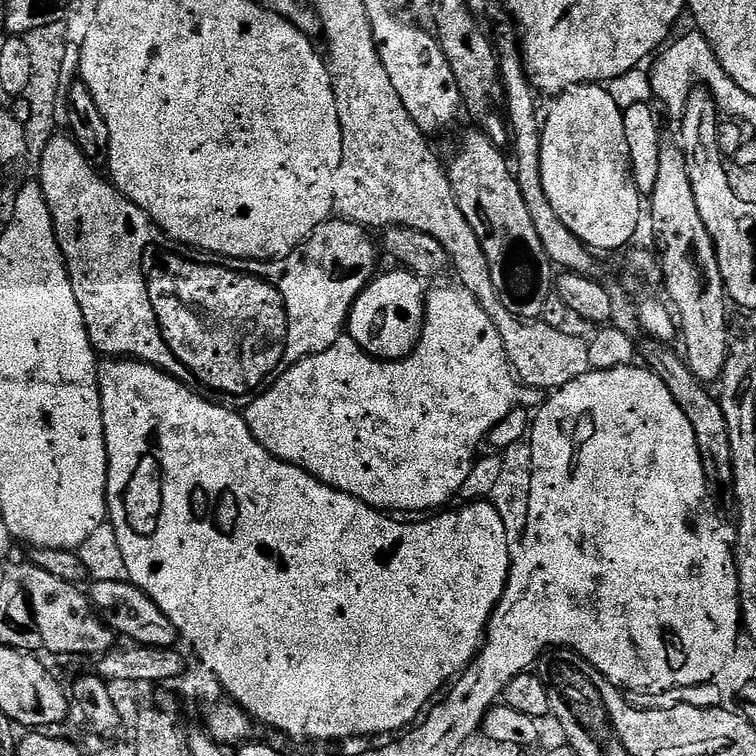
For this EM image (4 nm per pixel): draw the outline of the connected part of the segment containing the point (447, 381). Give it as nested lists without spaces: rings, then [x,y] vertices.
[[[448,284],[445,288],[436,288],[433,292],[431,289],[427,293],[424,302],[424,328],[420,332],[420,340],[416,343],[416,349],[409,356],[402,360],[378,360],[363,352],[350,338],[336,340],[334,346],[330,346],[330,350],[322,350],[318,354],[308,356],[305,360],[298,361],[290,370],[283,372],[249,408],[243,409],[242,415],[250,426],[250,434],[254,434],[256,441],[266,450],[270,450],[270,454],[274,454],[279,460],[296,464],[302,470],[309,472],[311,476],[318,477],[322,483],[330,485],[331,488],[350,494],[362,503],[381,509],[385,513],[432,514],[451,505],[448,503],[459,497],[466,478],[470,478],[470,470],[481,451],[479,450],[480,443],[483,440],[485,443],[491,437],[494,426],[498,426],[498,422],[502,422],[518,407],[521,403],[520,391],[522,391],[512,366],[508,363],[502,334],[498,334],[494,322],[486,314],[486,310],[482,310],[474,294],[470,294],[468,288],[453,284]]]

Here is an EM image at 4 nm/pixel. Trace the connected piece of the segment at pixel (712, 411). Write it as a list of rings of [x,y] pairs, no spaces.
[[[644,338],[638,344],[638,356],[662,382],[666,382],[666,390],[674,394],[674,402],[682,406],[682,414],[690,418],[690,426],[694,426],[694,442],[698,442],[698,454],[702,458],[702,470],[706,474],[706,486],[711,503],[717,509],[735,509],[734,498],[734,465],[730,455],[730,437],[726,431],[726,418],[722,415],[722,406],[715,395],[707,392],[705,381],[699,380],[688,368],[685,357],[676,352],[665,341]]]

